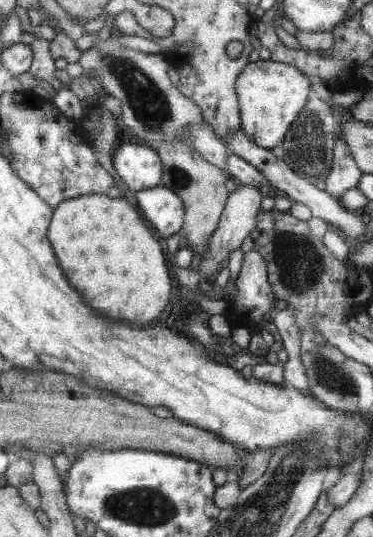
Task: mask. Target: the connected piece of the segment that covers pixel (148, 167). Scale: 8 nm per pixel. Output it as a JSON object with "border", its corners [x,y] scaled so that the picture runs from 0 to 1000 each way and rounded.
{"border":[[[324,268],[308,283],[308,305],[332,339],[365,359],[437,343],[437,292],[399,268]]]}

